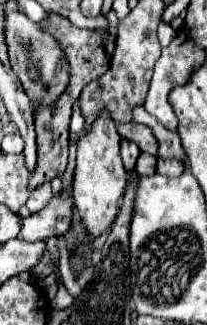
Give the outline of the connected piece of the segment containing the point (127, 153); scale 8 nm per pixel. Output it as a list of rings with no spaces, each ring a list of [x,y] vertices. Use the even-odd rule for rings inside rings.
[[[121,141],[121,157],[123,157],[123,165],[127,171],[131,171],[135,167],[139,153],[141,151],[137,149],[137,145],[133,141]]]

